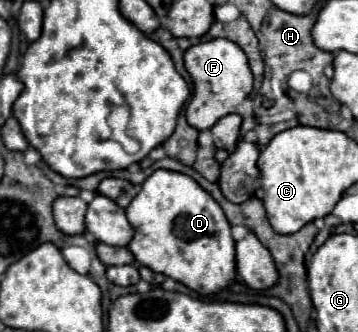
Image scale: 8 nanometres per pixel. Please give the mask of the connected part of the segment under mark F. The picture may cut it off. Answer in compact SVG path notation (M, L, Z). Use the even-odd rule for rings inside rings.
M219 37L191 45L185 51L185 69L193 79L193 99L187 105L187 121L199 131L213 127L229 113L237 113L237 105L247 99L253 89L253 73L249 69L247 55L229 39Z

